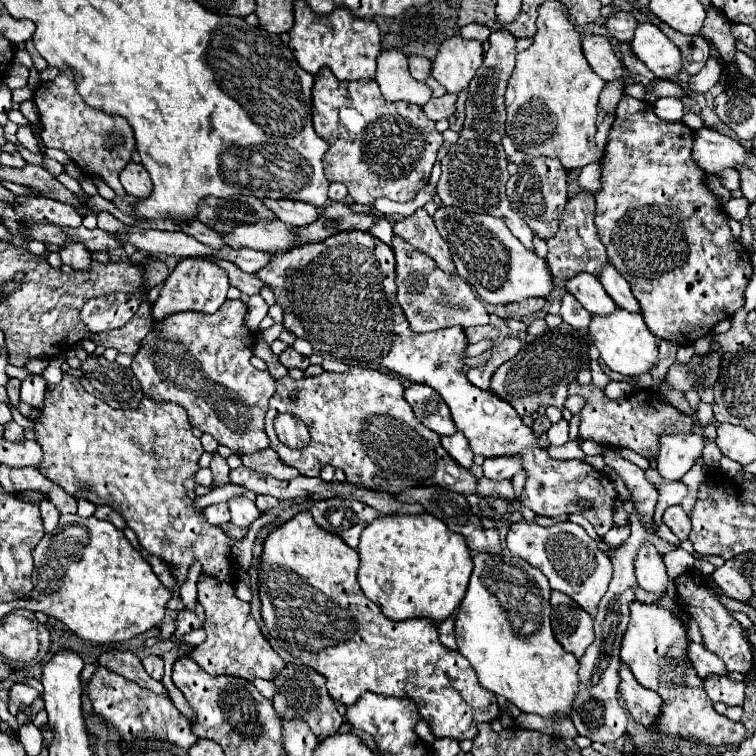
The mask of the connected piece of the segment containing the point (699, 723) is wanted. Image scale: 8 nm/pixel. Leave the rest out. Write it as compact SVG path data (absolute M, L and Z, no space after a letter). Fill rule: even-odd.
M630 603L630 623L622 637L620 659L630 667L640 685L656 691L664 705L658 719L658 733L672 739L688 739L706 745L730 745L744 739L744 725L718 715L712 707L710 697L704 691L702 679L694 671L688 659L688 635L684 623L668 609L652 603Z

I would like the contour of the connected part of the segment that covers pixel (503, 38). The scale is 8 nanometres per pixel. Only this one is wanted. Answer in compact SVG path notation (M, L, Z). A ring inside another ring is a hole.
M498 29L490 35L490 49L482 61L482 67L476 71L474 79L468 87L468 99L466 99L466 119L464 127L460 131L458 141L448 149L448 155L442 157L442 175L436 185L436 193L440 195L444 205L454 205L464 211L486 211L488 215L504 219L508 229L520 239L520 243L534 251L534 235L530 227L510 211L510 203L506 203L506 181L508 181L508 161L506 153L502 149L502 135L504 135L504 121L506 121L506 109L504 109L504 93L508 87L508 79L514 71L516 63L516 47L514 37L510 31Z

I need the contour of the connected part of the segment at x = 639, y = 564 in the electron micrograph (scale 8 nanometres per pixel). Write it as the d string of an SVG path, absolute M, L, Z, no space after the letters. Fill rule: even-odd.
M640 545L638 555L634 559L634 571L636 571L636 581L642 589L652 593L666 591L668 585L666 565L654 545Z

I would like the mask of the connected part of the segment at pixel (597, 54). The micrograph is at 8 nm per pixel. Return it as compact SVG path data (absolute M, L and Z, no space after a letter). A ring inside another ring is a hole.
M600 35L584 37L582 53L584 53L586 61L590 63L590 67L594 69L594 73L600 75L600 79L612 81L612 79L622 77L622 63L614 55L612 45L606 37L600 37Z

